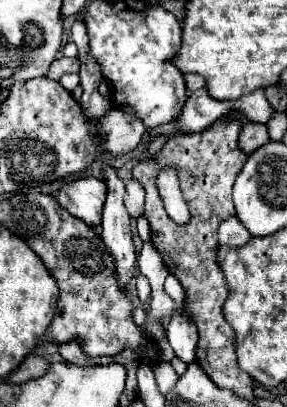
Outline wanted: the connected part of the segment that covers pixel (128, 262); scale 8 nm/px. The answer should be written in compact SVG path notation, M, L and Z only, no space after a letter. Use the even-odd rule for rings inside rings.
M112 166L102 168L104 182L108 186L104 212L102 212L102 240L110 248L116 260L116 272L122 286L128 284L134 274L136 250L132 246L130 234L130 216L124 206L124 182L118 178Z

